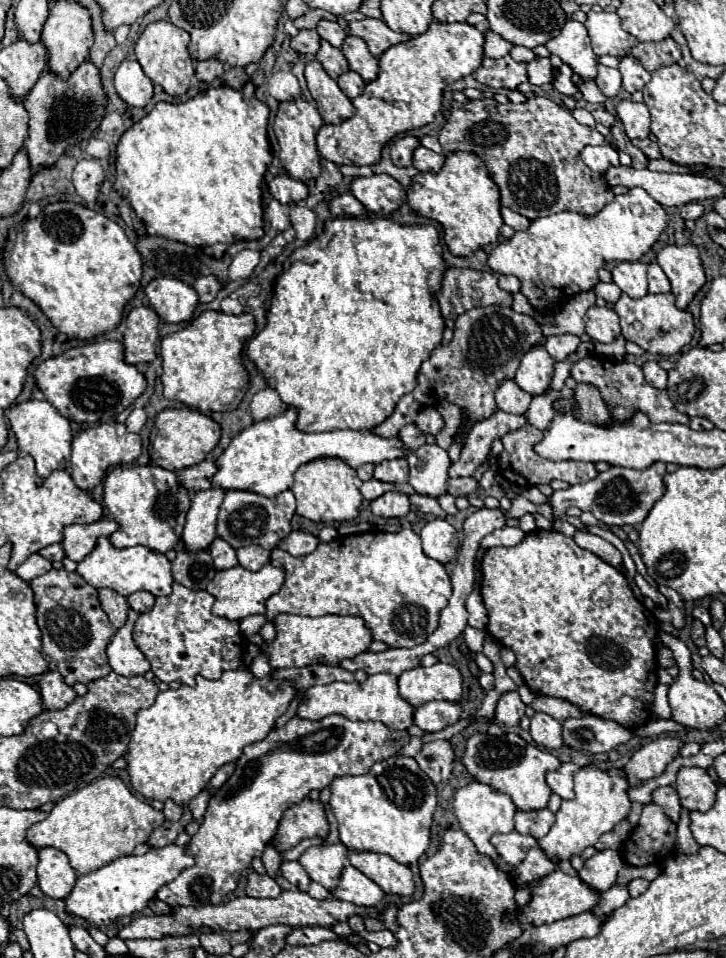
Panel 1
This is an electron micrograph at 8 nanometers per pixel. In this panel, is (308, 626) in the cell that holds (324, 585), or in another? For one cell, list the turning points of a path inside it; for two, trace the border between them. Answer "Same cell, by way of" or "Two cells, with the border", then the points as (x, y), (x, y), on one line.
Two cells, with the border (274, 622), (277, 614), (280, 613), (295, 613), (296, 615), (310, 617), (336, 614), (363, 617), (367, 626)

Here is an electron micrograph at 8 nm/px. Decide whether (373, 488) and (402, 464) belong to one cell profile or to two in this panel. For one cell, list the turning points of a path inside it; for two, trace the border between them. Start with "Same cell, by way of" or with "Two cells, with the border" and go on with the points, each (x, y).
Two cells, with the border (373, 478), (378, 479), (378, 481), (395, 483), (404, 486)

